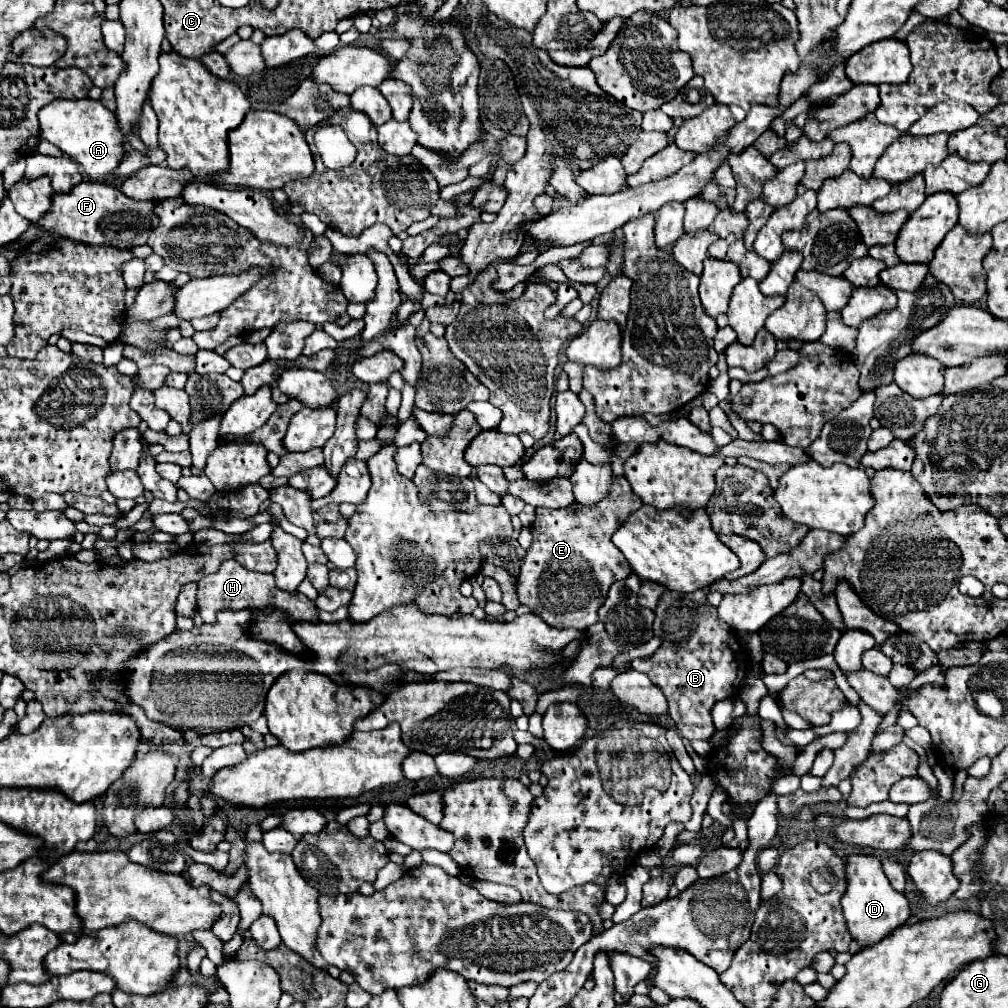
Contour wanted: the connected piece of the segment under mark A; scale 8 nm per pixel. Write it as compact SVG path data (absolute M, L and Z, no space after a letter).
M90 97L86 99L54 99L52 103L40 109L40 133L46 141L62 149L70 159L74 159L82 171L98 181L108 173L114 173L124 147L122 147L122 133L116 123L116 115L106 109L100 101Z

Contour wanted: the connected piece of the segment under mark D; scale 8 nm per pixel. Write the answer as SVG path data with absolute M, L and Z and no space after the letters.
M850 853L844 857L846 861L846 891L842 895L842 911L848 921L848 929L852 937L864 947L878 943L882 937L890 935L898 925L902 925L910 917L910 905L904 893L892 891L888 883L882 863L876 855Z

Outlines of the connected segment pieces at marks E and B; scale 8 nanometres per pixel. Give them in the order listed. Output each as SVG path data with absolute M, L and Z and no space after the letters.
M614 477L610 495L602 499L596 507L580 507L578 503L566 509L536 509L536 521L532 523L532 545L524 557L520 575L518 575L518 599L522 605L528 605L534 615L540 615L552 627L572 627L576 631L586 631L598 619L598 609L604 603L610 585L616 579L624 579L632 573L626 557L612 545L612 531L624 523L624 519L642 505L642 499L634 495L626 477Z
M664 591L658 601L654 619L654 635L662 639L660 649L646 659L634 659L632 669L642 671L650 677L650 681L662 689L668 699L668 713L672 717L674 727L686 739L708 739L714 733L712 725L712 707L720 699L728 699L738 695L746 675L748 675L748 651L740 637L716 617L716 607L712 607L706 599L706 591L694 591L692 595L672 595L672 591Z

